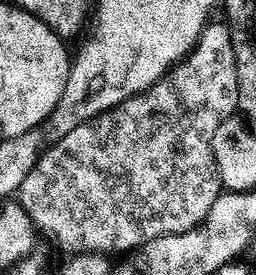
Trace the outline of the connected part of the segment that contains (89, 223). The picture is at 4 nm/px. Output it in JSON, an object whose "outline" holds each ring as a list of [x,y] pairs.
{"outline":[[[220,21],[207,22],[202,29],[202,35],[198,38],[198,44],[194,50],[182,60],[181,63],[174,64],[161,79],[157,79],[147,91],[141,91],[138,95],[128,97],[123,103],[116,105],[96,116],[95,119],[89,119],[84,125],[76,125],[72,133],[67,133],[65,137],[60,137],[56,145],[52,145],[43,151],[42,156],[36,161],[32,173],[24,177],[20,189],[16,193],[16,198],[22,204],[23,209],[28,213],[28,217],[34,222],[35,228],[48,231],[63,247],[74,255],[89,255],[91,253],[105,256],[106,251],[122,251],[129,253],[136,247],[143,247],[148,241],[152,241],[161,235],[175,235],[184,233],[188,229],[198,226],[208,217],[208,209],[212,209],[212,201],[223,194],[224,188],[218,170],[216,161],[212,153],[212,133],[216,133],[216,125],[224,121],[228,116],[238,111],[237,101],[237,65],[233,55],[233,43],[230,40],[230,31],[227,24]]]}

